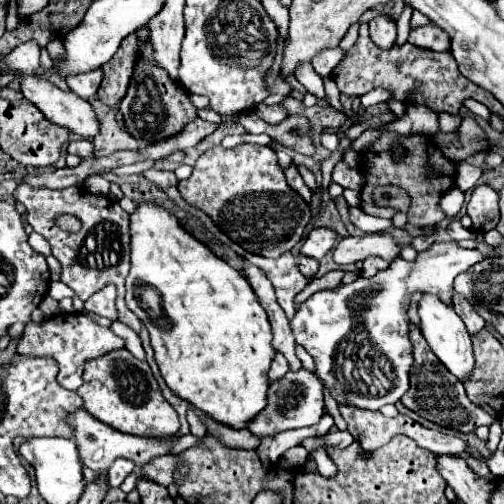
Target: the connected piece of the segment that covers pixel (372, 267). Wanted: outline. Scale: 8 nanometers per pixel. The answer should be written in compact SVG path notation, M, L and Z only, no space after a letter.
M368 257L368 259L364 261L362 269L360 269L360 275L372 277L372 275L376 275L380 269L386 269L386 265L388 265L388 261L382 259L382 257Z

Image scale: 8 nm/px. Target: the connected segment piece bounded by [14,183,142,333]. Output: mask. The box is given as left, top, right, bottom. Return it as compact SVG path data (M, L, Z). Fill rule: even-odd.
M20 183L14 191L14 199L20 201L28 211L28 223L36 233L40 233L52 247L52 255L62 265L60 281L66 283L74 293L86 301L94 295L102 285L114 283L117 288L116 309L118 319L132 327L136 333L142 329L142 321L126 307L125 279L130 269L130 233L128 233L128 213L118 205L118 201L88 193L84 187L68 187L68 189L34 189L30 185ZM60 213L72 213L82 221L82 229L78 233L60 231L54 225L54 217Z

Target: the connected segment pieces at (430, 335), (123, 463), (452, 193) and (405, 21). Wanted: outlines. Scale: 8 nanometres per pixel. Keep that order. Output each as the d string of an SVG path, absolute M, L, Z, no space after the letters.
M424 295L420 301L420 319L422 319L422 335L426 339L426 343L430 345L430 349L434 351L434 355L444 363L444 367L456 375L462 383L470 379L470 373L474 371L474 353L472 353L472 343L470 343L470 335L462 323L462 319L454 313L452 307L446 307L436 295Z
M116 459L114 465L108 471L108 483L110 483L110 487L120 487L122 481L124 481L124 477L128 473L132 473L134 469L136 469L136 465L132 461L128 461L128 459Z
M456 187L456 189L450 189L450 191L442 193L440 207L448 217L456 217L460 213L460 209L462 209L462 201L464 201L464 193Z
M404 7L404 13L400 15L400 19L396 21L396 25L398 25L398 39L396 39L396 43L398 45L402 45L402 43L406 43L406 39L408 39L408 31L410 31L410 15L412 15L412 7Z

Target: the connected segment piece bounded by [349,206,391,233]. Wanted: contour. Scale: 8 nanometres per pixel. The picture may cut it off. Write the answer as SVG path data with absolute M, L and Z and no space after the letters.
M352 206L349 208L349 217L357 228L368 233L386 230L391 223L389 220L365 214L360 208Z

